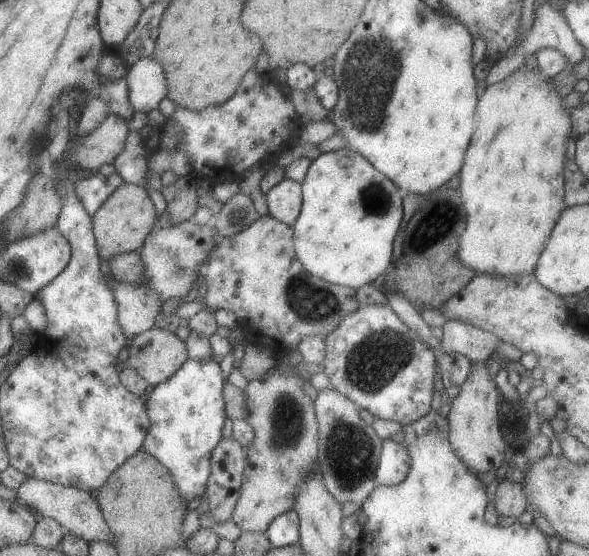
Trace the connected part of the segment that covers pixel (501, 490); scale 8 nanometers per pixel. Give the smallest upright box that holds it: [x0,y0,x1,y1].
[495,479,529,518]

